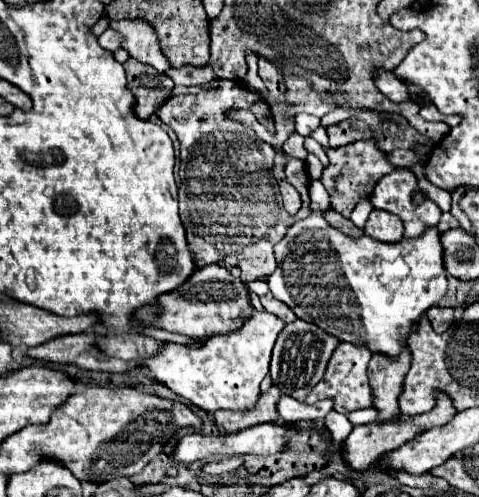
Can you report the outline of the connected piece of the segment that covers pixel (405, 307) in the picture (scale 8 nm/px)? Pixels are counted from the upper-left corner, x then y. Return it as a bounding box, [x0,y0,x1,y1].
[268,181,446,361]

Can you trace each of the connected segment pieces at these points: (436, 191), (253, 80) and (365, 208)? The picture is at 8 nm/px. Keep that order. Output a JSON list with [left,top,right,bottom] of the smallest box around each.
[[410,163,451,212],[243,50,268,98],[350,199,372,227]]

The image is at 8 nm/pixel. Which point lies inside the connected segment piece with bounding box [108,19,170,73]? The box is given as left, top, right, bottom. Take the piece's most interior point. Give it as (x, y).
(140, 41)

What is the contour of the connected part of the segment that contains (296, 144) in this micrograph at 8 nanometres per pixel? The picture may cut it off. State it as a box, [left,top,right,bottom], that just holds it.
[282,133,308,161]

